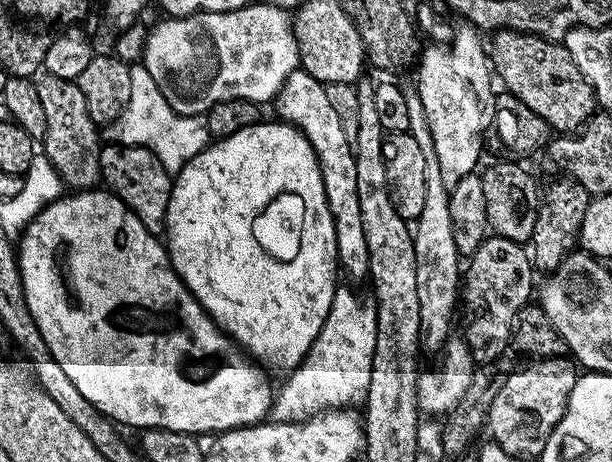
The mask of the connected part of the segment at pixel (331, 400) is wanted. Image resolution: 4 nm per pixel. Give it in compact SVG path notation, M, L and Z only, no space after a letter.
M338 286L319 337L315 337L305 359L288 372L289 380L273 396L272 422L299 423L320 411L349 409L360 404L371 385L376 340L376 306L368 307L351 288Z

